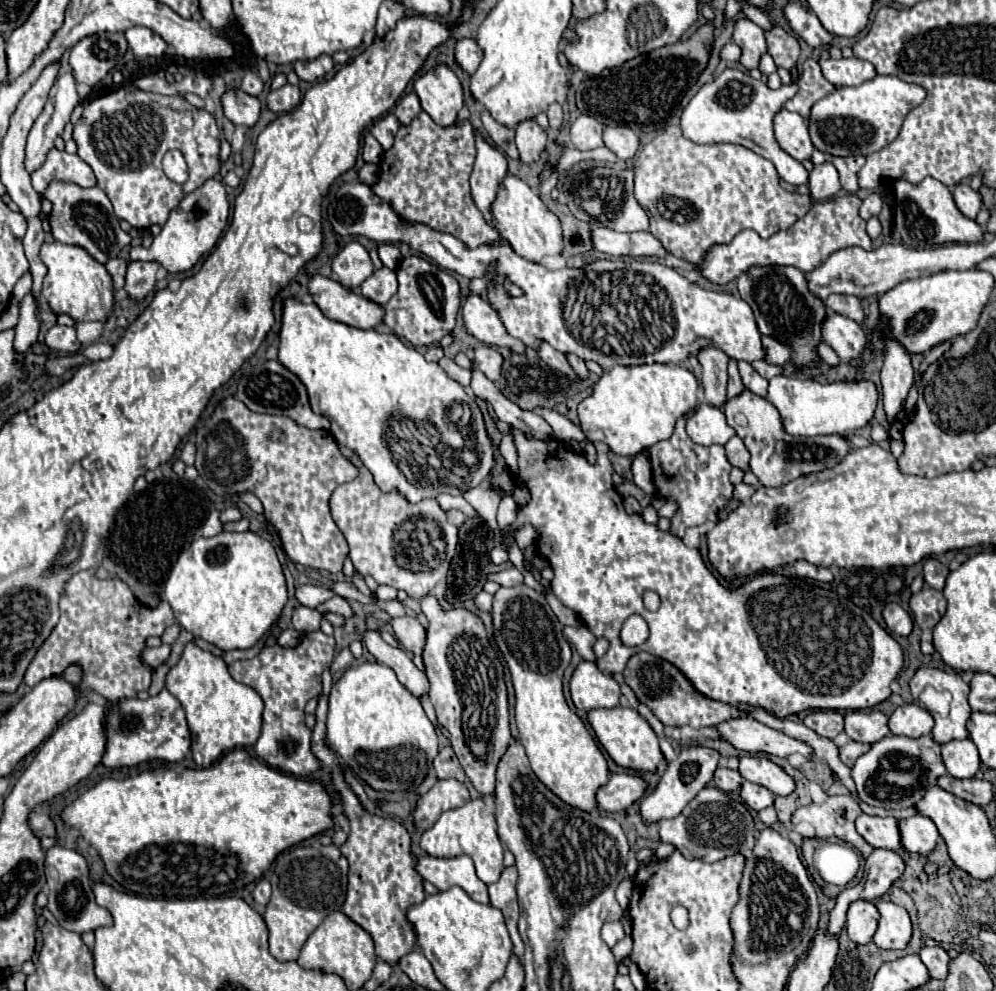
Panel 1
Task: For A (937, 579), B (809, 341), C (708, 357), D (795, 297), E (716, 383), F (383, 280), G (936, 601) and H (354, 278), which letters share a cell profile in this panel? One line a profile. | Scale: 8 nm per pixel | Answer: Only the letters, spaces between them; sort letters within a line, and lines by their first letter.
A
B D
C E
F
G
H

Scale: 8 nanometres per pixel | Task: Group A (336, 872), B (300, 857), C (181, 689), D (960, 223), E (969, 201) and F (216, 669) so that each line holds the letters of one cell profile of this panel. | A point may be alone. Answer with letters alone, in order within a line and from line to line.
A B
C F
D
E

